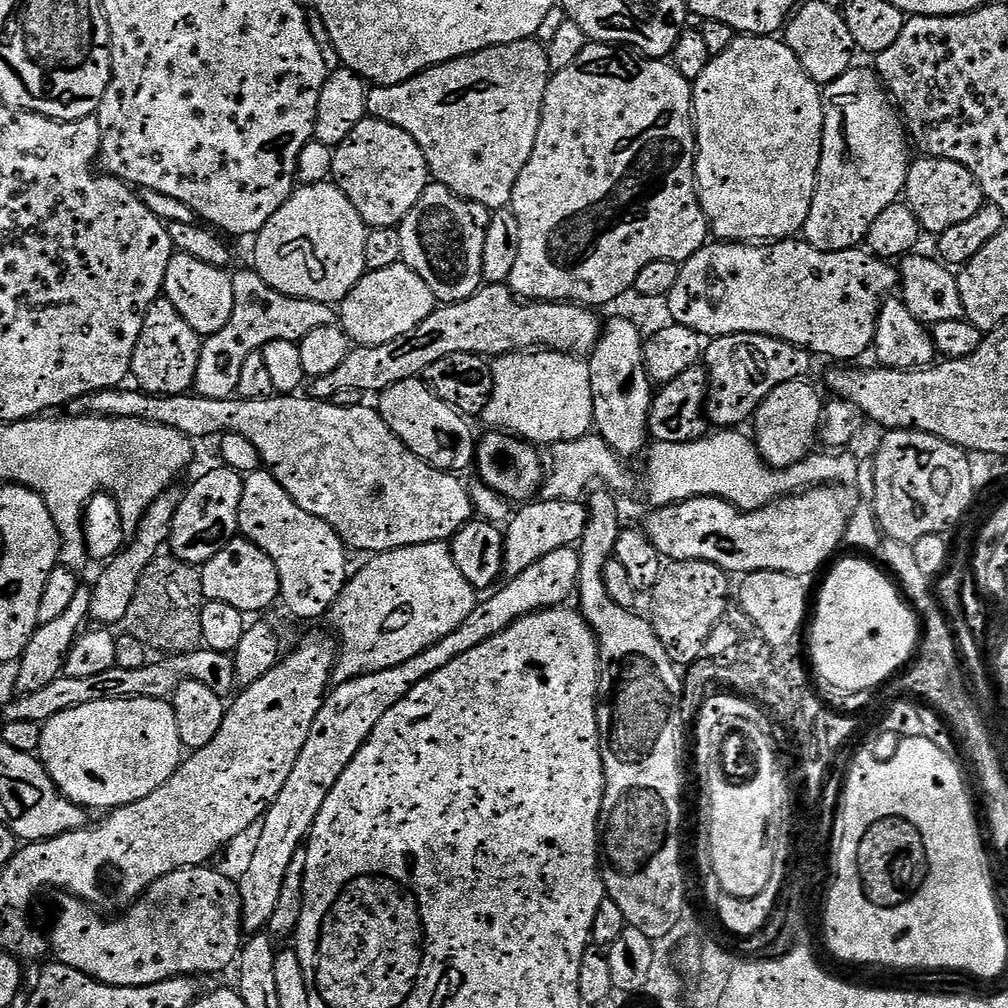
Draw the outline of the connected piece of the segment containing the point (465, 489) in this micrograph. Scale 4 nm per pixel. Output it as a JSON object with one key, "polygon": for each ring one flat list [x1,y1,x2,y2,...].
{"polygon":[[121,386,119,388,107,388,101,392,89,392,88,395,80,397,79,400,73,400,70,408,71,411,76,414,149,420,151,424,161,424,167,428,178,430,184,436,196,442,206,439,207,436,219,438,229,432,237,432,246,438,250,438,250,442,254,442,254,446,260,451,267,471,271,472,272,475,276,477,277,482,292,495,294,502,298,502,298,506,302,506,302,510,306,510,310,514,317,516,318,519,326,521,326,523,339,534,340,539,344,541,349,549,357,548,360,552,368,552,367,554,379,554,389,552,395,548,405,548,406,546,448,542,453,539,453,536,461,527,473,519,474,505,469,485,464,485,463,482,460,481,463,479,461,479,459,475,451,472,440,472,434,466,426,463,422,458,415,456,415,454,393,434,390,426,382,419,379,411,377,411,375,407,368,408,369,406,361,406,359,408,343,408,335,404,335,402,314,400,304,394,273,394,265,396,263,400,242,400,239,398,223,400,222,398,206,398,205,396,197,396,195,394,185,394,182,396,149,396,148,393,143,390,135,391,136,392,131,392,128,386]]}

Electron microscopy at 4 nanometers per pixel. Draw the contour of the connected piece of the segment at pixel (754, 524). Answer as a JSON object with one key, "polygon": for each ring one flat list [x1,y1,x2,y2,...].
{"polygon":[[843,484,813,486,795,494,782,496,774,503,767,504,765,508,759,508,753,512,744,512,729,504,727,500,719,500,717,496,699,496,693,500,684,500,680,504,657,507,649,514,648,521,643,521,642,527,648,533,650,542,654,542,661,557,669,561,714,562,729,574,785,572,791,576,808,578,811,572,818,571,824,563,827,565,837,555,835,554,836,547,840,543,842,545,845,543,848,524,858,507,858,501,852,497,852,490,851,487]]}

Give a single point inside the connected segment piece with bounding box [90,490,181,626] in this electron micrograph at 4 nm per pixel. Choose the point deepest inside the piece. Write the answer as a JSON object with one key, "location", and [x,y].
{"location":[114,590]}

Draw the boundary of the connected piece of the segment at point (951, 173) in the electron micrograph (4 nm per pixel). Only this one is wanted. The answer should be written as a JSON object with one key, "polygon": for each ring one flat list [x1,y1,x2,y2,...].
{"polygon":[[924,156,917,164,915,161,909,167,908,181,904,187,903,195,906,197,908,207,920,219,923,231,925,233,933,232,933,234,950,230,950,226,958,226,958,222,966,222,966,218,974,218,974,214,978,214,978,210,983,208,986,203,980,183,976,181,976,175,969,168,953,160,943,160,937,156]]}

